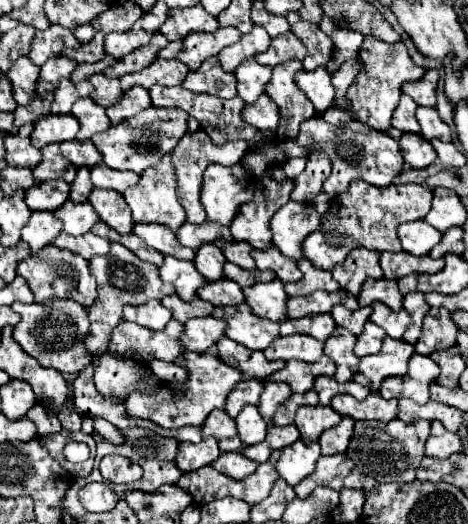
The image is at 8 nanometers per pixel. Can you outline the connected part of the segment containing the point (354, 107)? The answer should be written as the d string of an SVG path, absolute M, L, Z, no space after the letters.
M371 35L365 37L365 41L359 49L359 61L361 61L361 69L359 69L353 85L347 89L349 109L331 107L321 117L331 125L361 121L361 123L371 125L377 131L387 131L391 127L391 115L393 115L393 111L399 103L399 97L401 97L401 85L405 81L421 79L425 69L413 63L413 59L409 57L407 47L403 43L389 45L389 43L383 43Z

